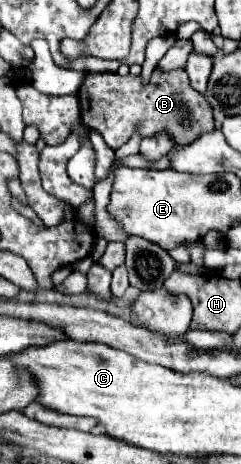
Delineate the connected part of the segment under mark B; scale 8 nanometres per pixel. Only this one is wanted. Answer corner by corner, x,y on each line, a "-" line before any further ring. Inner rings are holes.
154,70
148,86
140,84
140,76
114,74
112,80
112,74
86,74
78,96
82,122
86,122
90,130
100,132
112,150
120,148
132,136
134,128
140,128
142,136
166,130
180,146
194,142
204,132
214,130
212,108
202,94
190,88
186,72

